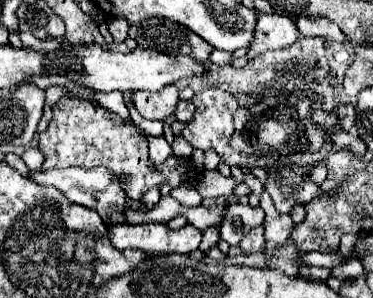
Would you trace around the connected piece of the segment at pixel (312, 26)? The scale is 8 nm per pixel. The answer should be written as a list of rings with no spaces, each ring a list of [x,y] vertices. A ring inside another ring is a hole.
[[[300,17],[296,27],[306,37],[326,37],[330,41],[348,41],[348,37],[338,29],[338,25],[330,23],[326,17]]]

